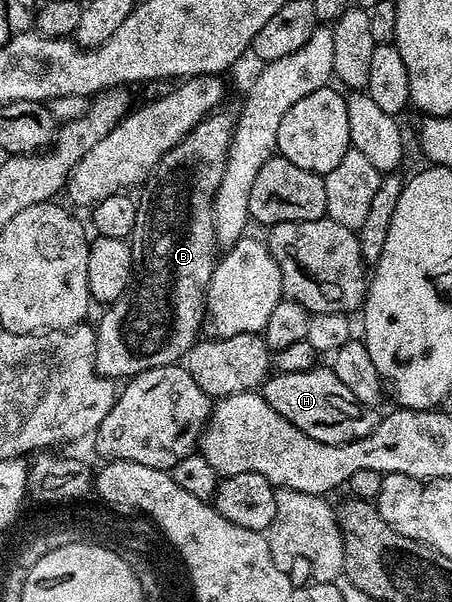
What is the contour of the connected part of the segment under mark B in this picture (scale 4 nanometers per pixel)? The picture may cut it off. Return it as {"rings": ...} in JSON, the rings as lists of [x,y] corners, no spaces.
{"rings":[[[216,110],[210,116],[206,116],[194,130],[189,134],[185,134],[185,138],[181,142],[177,142],[177,146],[173,146],[173,150],[169,150],[155,163],[151,170],[151,175],[147,177],[145,183],[142,185],[143,193],[138,193],[137,203],[139,209],[137,210],[137,222],[133,226],[129,237],[131,246],[131,263],[137,269],[134,273],[133,279],[126,292],[119,297],[118,300],[113,301],[112,304],[106,305],[103,317],[100,318],[99,324],[95,328],[95,369],[106,380],[114,380],[116,382],[122,381],[124,378],[130,378],[141,374],[150,368],[157,366],[169,366],[170,364],[179,364],[180,361],[186,357],[187,351],[195,345],[196,340],[201,336],[201,325],[205,315],[205,289],[217,263],[217,245],[215,242],[215,215],[213,214],[213,202],[217,190],[221,186],[221,178],[225,174],[225,162],[229,154],[229,146],[233,138],[233,130],[235,129],[236,117],[231,116],[224,110]]]}

